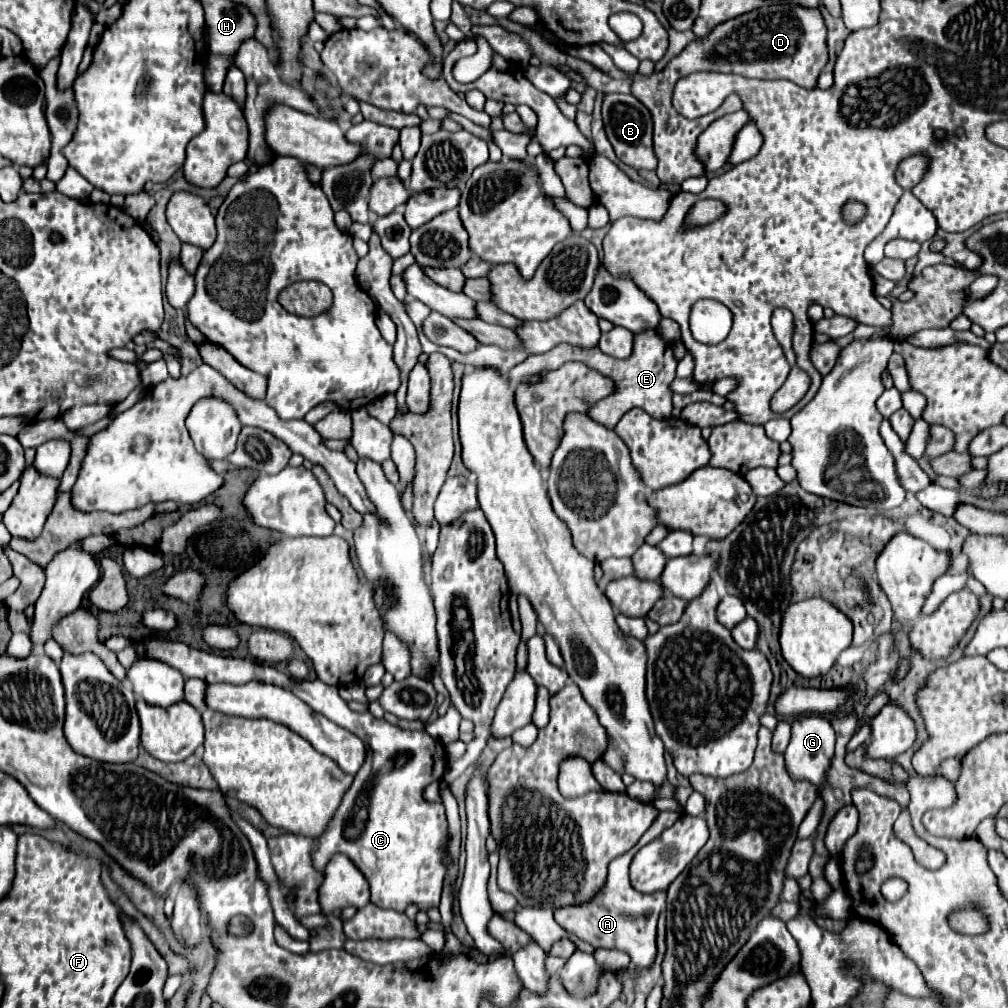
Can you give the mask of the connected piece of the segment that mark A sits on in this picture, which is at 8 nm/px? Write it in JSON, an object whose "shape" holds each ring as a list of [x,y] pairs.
{"shape":[[[662,811],[658,815],[658,819],[652,823],[652,827],[644,833],[640,843],[636,843],[628,853],[616,857],[610,863],[608,881],[606,881],[606,887],[602,889],[602,893],[596,895],[590,903],[554,909],[556,923],[564,931],[576,935],[578,939],[582,939],[582,941],[586,941],[586,943],[590,943],[594,947],[624,951],[624,953],[628,953],[632,957],[632,963],[636,967],[648,967],[654,961],[654,957],[656,957],[656,921],[658,921],[660,911],[666,907],[666,891],[664,893],[648,893],[648,895],[636,891],[632,887],[632,883],[630,883],[628,869],[630,869],[632,857],[638,853],[638,849],[648,845],[664,829],[672,827],[678,817],[680,815],[674,813],[674,811]]]}

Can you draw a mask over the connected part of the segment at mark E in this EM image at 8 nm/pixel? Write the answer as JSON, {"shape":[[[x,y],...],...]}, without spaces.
{"shape":[[[648,329],[644,333],[638,333],[634,337],[634,351],[632,351],[632,355],[628,359],[610,357],[610,355],[602,353],[598,347],[580,349],[580,347],[574,347],[574,345],[556,345],[556,349],[550,349],[548,353],[530,355],[526,361],[516,365],[508,373],[508,379],[510,379],[510,383],[528,381],[528,377],[530,377],[530,381],[534,381],[544,369],[556,369],[566,361],[584,361],[586,365],[600,371],[602,375],[608,375],[616,383],[616,393],[610,395],[604,401],[598,401],[590,411],[590,417],[594,421],[604,423],[604,427],[614,429],[616,423],[620,421],[620,417],[626,411],[630,411],[632,407],[640,407],[640,409],[644,409],[648,415],[652,415],[656,419],[668,419],[672,415],[672,395],[674,393],[670,389],[670,383],[676,377],[676,359],[674,359],[672,347],[664,339],[660,339],[656,331]]]}

